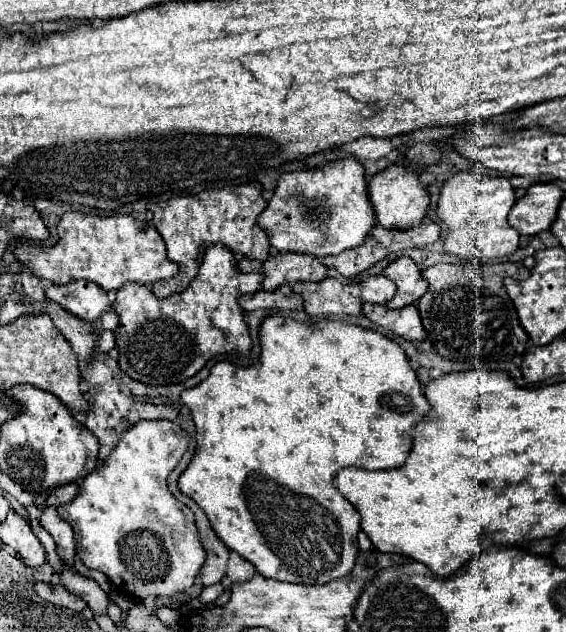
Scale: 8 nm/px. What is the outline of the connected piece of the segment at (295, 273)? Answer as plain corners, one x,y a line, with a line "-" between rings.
278,253
276,257
268,257
260,271
264,275
262,289
266,291
274,291
282,283
294,285
296,281
322,281
328,277
328,269
320,259
298,253

